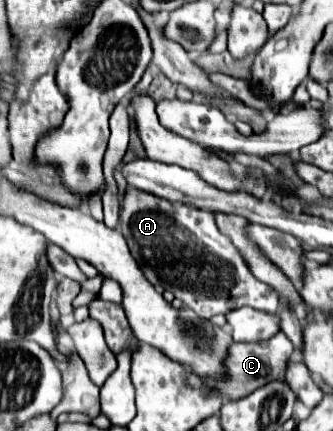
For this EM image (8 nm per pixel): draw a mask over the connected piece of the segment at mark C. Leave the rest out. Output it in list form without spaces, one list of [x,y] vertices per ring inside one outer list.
[[[282,331],[265,343],[233,343],[229,347],[229,357],[225,359],[225,367],[229,371],[229,377],[225,381],[205,379],[203,383],[211,389],[221,391],[221,395],[227,399],[241,399],[273,379],[283,379],[285,367],[287,367],[291,355],[293,355],[293,345],[289,343],[289,339]]]

